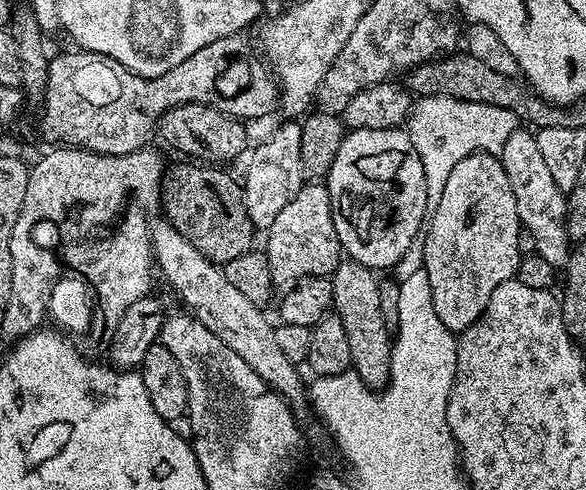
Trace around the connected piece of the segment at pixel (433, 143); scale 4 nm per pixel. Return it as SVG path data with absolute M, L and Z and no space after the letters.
M444 95L422 96L412 106L405 127L413 145L421 157L421 169L425 169L425 197L428 212L435 211L441 202L445 181L457 161L469 157L474 151L502 152L505 141L520 126L520 119L509 109L497 105L485 105L477 101L461 101Z

